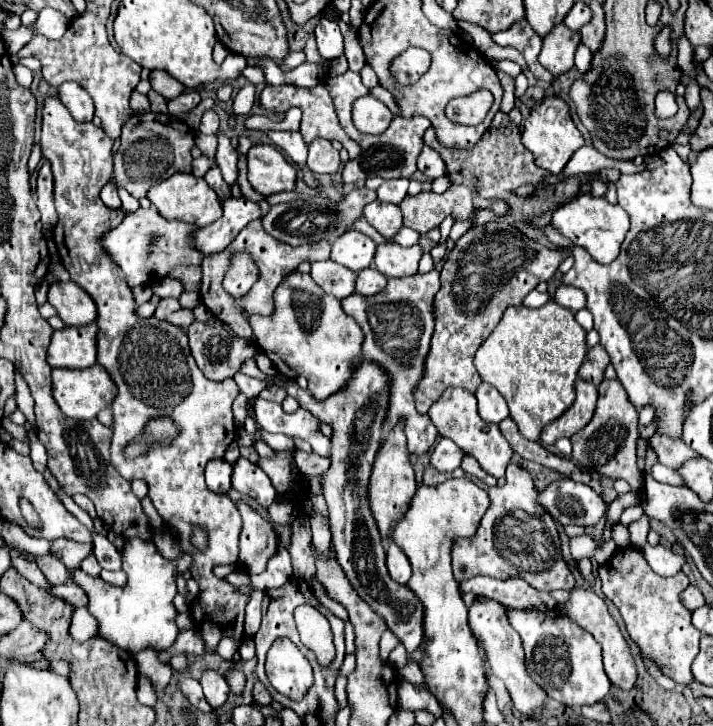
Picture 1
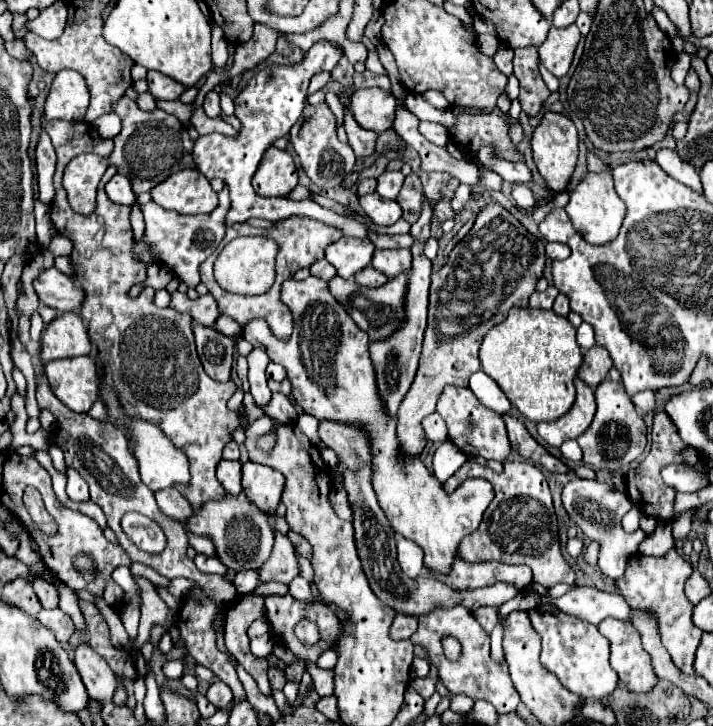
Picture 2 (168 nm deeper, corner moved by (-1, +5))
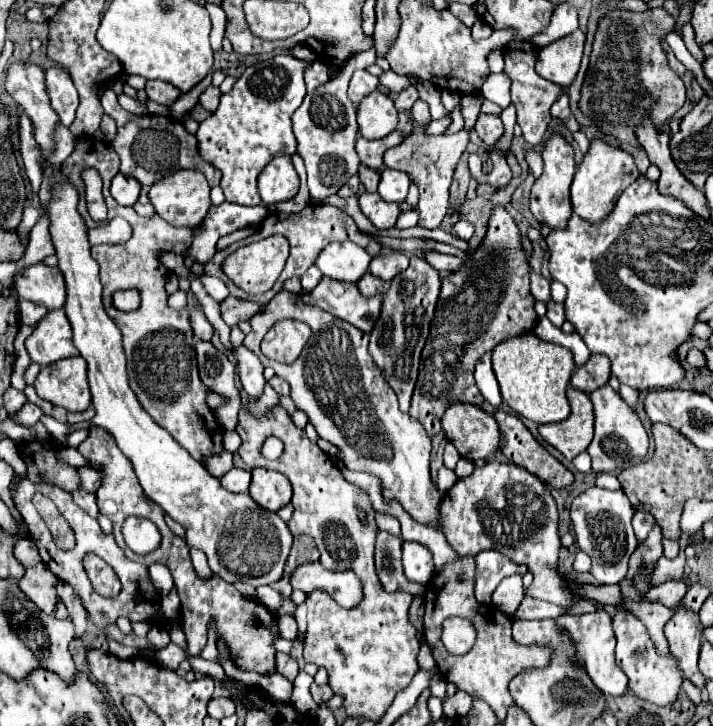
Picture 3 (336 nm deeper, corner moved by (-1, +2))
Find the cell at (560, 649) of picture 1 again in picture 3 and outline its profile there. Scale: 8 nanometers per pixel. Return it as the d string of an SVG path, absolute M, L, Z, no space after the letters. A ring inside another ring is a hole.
M595 611L587 615L563 615L557 617L555 623L571 637L571 643L575 647L573 665L581 667L603 695L613 695L613 697L623 695L627 689L627 675L615 665L615 657L613 657L615 635L611 629L611 615L605 611Z

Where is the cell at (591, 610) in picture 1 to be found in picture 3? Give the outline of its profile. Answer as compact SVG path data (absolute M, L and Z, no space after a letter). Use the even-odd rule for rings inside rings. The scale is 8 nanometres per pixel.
M617 611L613 615L613 631L617 637L615 647L615 661L623 669L623 673L629 677L629 689L639 697L655 705L669 705L677 699L683 675L675 663L673 657L659 657L655 653L655 647L649 639L647 627L629 611Z

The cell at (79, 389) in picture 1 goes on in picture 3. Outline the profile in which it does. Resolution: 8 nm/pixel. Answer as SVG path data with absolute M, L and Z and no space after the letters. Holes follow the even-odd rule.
M71 357L41 367L35 379L37 395L53 405L61 405L71 413L91 407L91 393L87 385L87 363L83 357Z

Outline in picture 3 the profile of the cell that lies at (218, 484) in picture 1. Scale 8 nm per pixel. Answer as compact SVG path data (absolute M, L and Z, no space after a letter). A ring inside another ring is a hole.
M231 469L221 477L221 485L233 493L247 493L251 481L251 473L245 469Z

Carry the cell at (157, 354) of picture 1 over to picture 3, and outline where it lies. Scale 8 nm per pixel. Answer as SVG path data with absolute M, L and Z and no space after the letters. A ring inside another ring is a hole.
M89 137L89 141L75 141L73 153L61 165L63 169L61 173L65 181L71 183L79 193L77 211L85 219L87 227L99 227L99 223L91 221L91 217L85 211L85 195L83 195L83 181L81 181L81 171L85 167L95 167L103 177L103 197L109 209L107 221L111 221L113 217L123 217L133 227L133 237L127 243L91 247L91 257L99 263L99 269L101 269L99 275L103 285L105 311L115 321L115 325L121 329L121 335L123 335L129 387L137 395L137 401L141 403L141 407L151 415L151 419L163 429L167 429L171 437L189 451L191 457L199 459L201 465L205 465L207 457L213 457L223 451L225 431L219 425L219 419L215 417L211 407L207 407L207 395L213 391L205 387L205 383L199 379L199 373L197 373L197 355L193 349L195 341L193 341L189 313L187 309L179 313L167 309L165 281L169 271L157 261L159 251L175 251L183 255L183 251L191 243L193 229L171 227L159 215L145 219L145 217L139 217L133 211L133 207L117 205L109 193L109 183L119 173L119 157L109 143L97 141L95 137ZM129 287L135 287L141 291L141 307L133 313L115 309L111 299L115 291L129 289Z

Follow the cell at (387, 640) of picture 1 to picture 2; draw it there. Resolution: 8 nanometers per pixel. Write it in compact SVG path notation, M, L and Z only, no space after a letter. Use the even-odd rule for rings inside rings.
M397 614L391 626L391 636L393 638L411 638L411 634L415 634L417 630L417 616L409 616L409 614Z

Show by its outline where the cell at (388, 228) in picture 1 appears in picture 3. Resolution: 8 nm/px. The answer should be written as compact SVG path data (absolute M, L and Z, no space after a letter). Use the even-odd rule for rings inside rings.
M363 193L359 197L359 207L365 213L365 217L379 229L391 229L397 223L397 217L401 213L397 203L385 203L377 193Z

